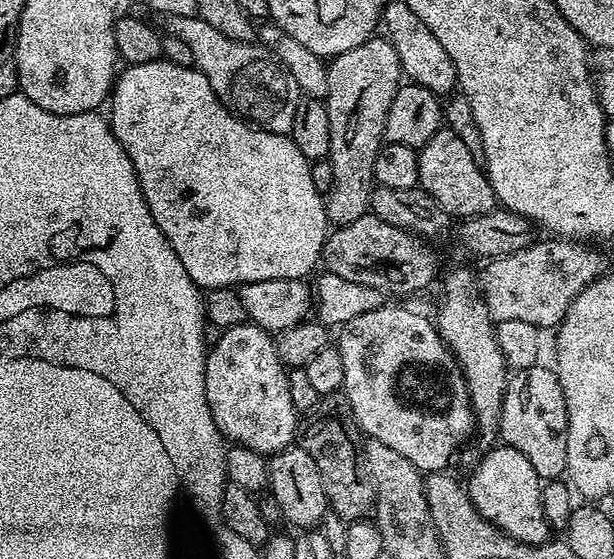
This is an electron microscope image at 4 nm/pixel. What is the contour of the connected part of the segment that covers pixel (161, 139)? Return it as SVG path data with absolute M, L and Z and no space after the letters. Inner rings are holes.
M163 57L156 61L148 61L144 65L129 65L126 72L119 74L115 78L112 94L108 99L108 122L111 131L114 132L116 141L124 145L124 153L132 161L136 169L138 184L142 190L144 201L164 237L176 249L176 257L180 257L180 265L188 269L188 277L196 286L203 289L211 287L232 287L237 288L244 283L252 281L272 281L273 279L302 279L313 269L319 266L322 258L322 247L326 244L328 234L328 220L326 218L326 204L323 192L312 185L312 173L310 172L311 160L296 149L296 145L291 141L289 134L277 135L274 129L263 129L253 126L236 115L230 114L228 108L219 100L216 93L211 89L208 77L203 71L198 70L193 65L185 67L182 63L169 63L169 58Z

